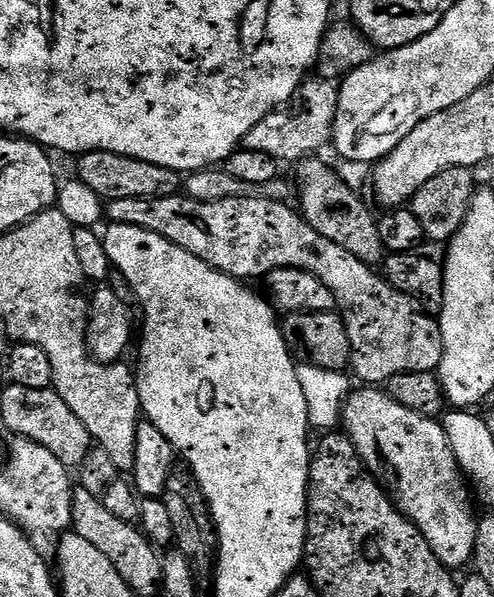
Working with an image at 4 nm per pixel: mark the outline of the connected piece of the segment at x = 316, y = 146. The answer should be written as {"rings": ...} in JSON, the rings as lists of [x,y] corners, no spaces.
{"rings":[[[319,78],[305,79],[301,84],[298,98],[266,114],[250,134],[246,134],[242,145],[246,150],[258,150],[262,154],[270,154],[270,158],[287,162],[299,162],[305,158],[315,157],[324,147],[332,144],[332,131],[338,114],[340,86],[334,80]]]}

